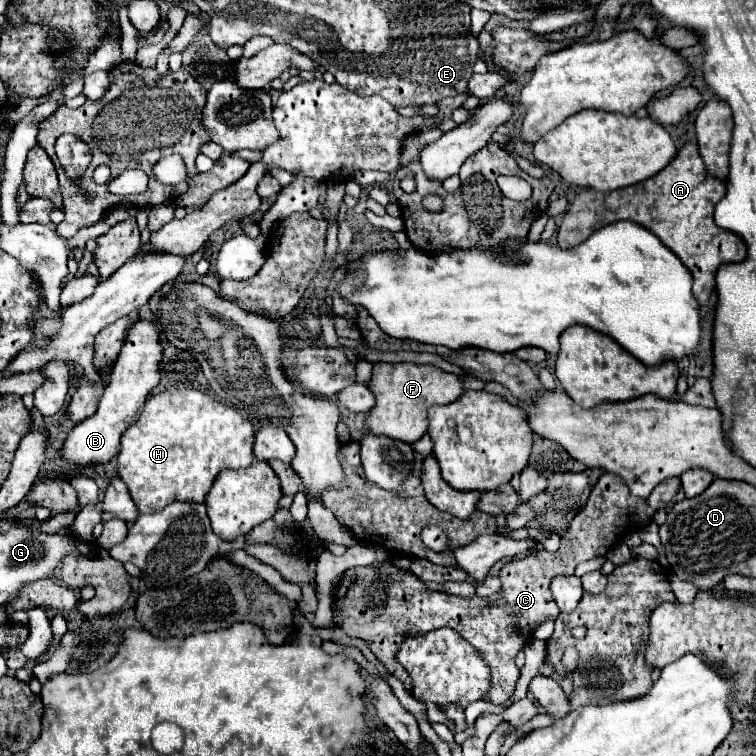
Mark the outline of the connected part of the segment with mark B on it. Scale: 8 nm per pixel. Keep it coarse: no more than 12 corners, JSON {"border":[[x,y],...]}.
{"border":[[156,323],[130,327],[98,411],[68,433],[66,461],[106,463],[160,383]]}

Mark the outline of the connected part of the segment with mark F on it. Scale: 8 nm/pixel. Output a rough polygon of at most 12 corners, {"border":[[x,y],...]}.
{"border":[[374,363],[366,429],[418,441],[464,393],[434,365]]}

